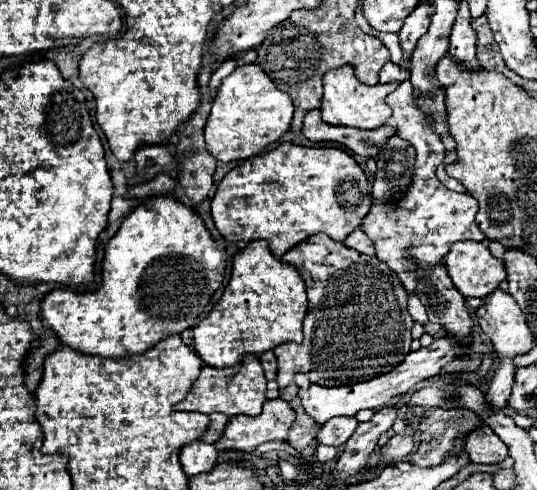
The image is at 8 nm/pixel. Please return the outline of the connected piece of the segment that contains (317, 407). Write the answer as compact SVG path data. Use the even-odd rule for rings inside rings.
M443 336L443 338L435 338L433 344L429 348L421 348L417 352L409 352L407 358L403 360L403 364L399 364L399 368L393 368L391 372L377 376L373 380L367 382L359 382L353 386L339 386L339 388L323 388L323 386L309 386L305 392L301 392L299 396L305 398L305 412L311 414L311 418L315 418L319 424L325 424L327 420L335 418L335 416L355 416L359 410L363 408L371 408L371 410L379 410L383 408L393 396L405 394L413 388L423 386L427 380L439 376L441 368L445 364L449 364L451 360L457 358L461 344L457 344L455 340L451 340L451 336Z

